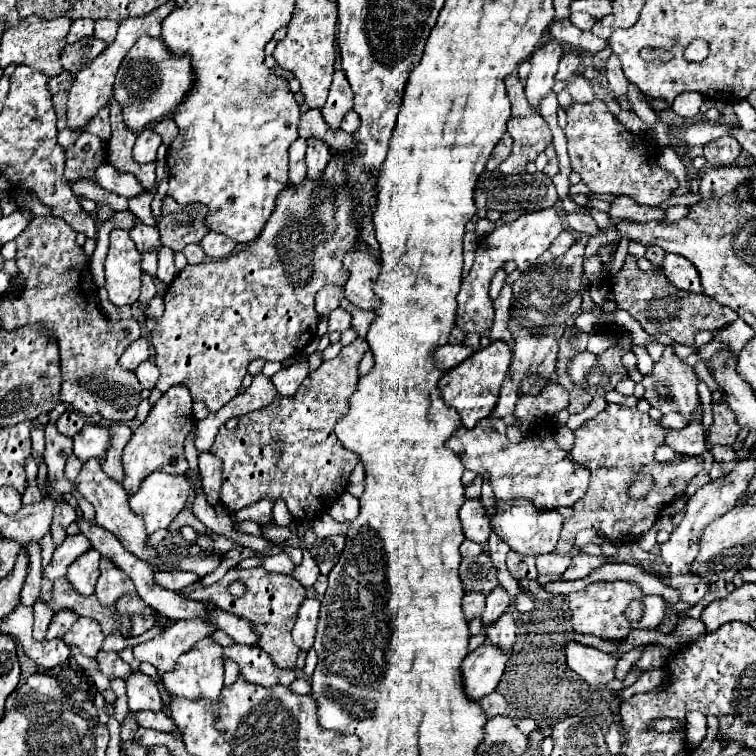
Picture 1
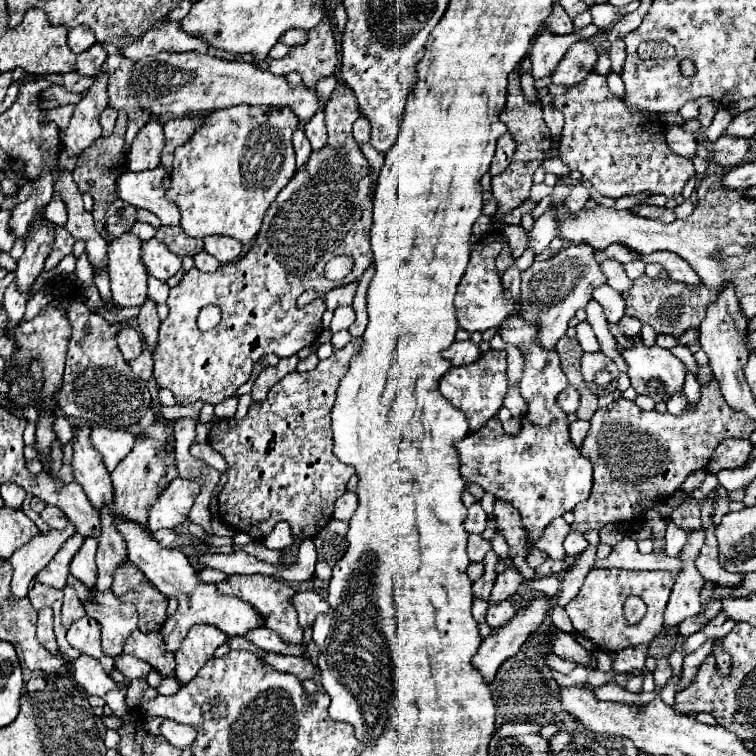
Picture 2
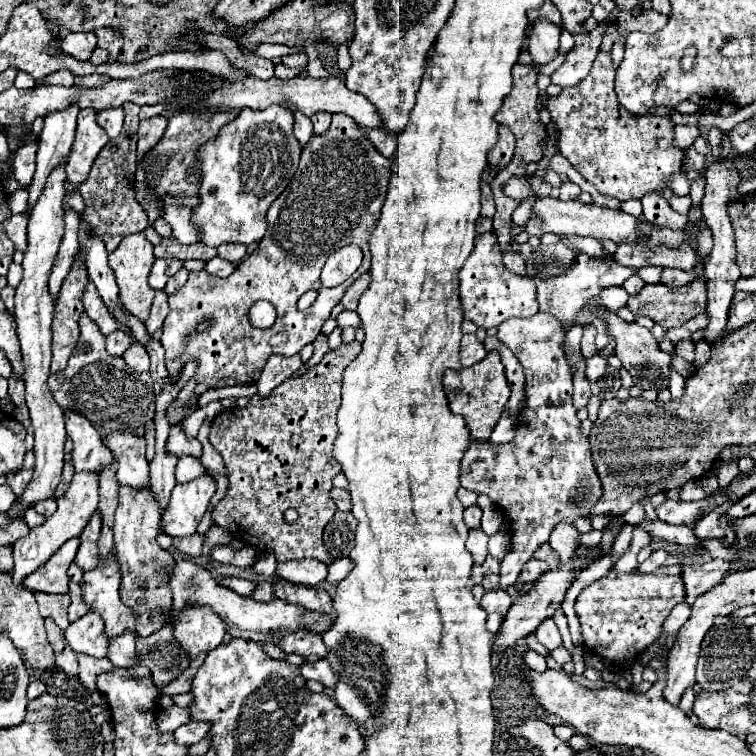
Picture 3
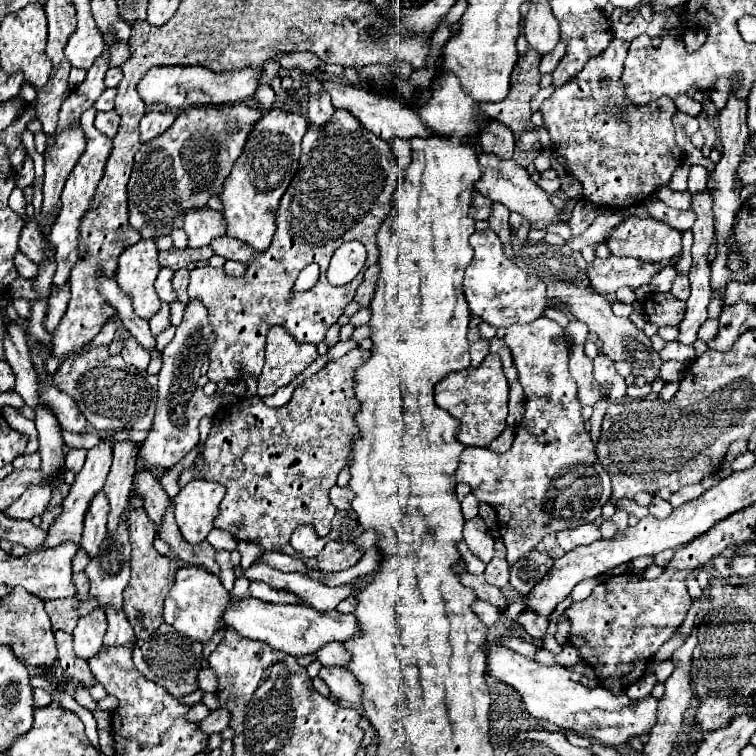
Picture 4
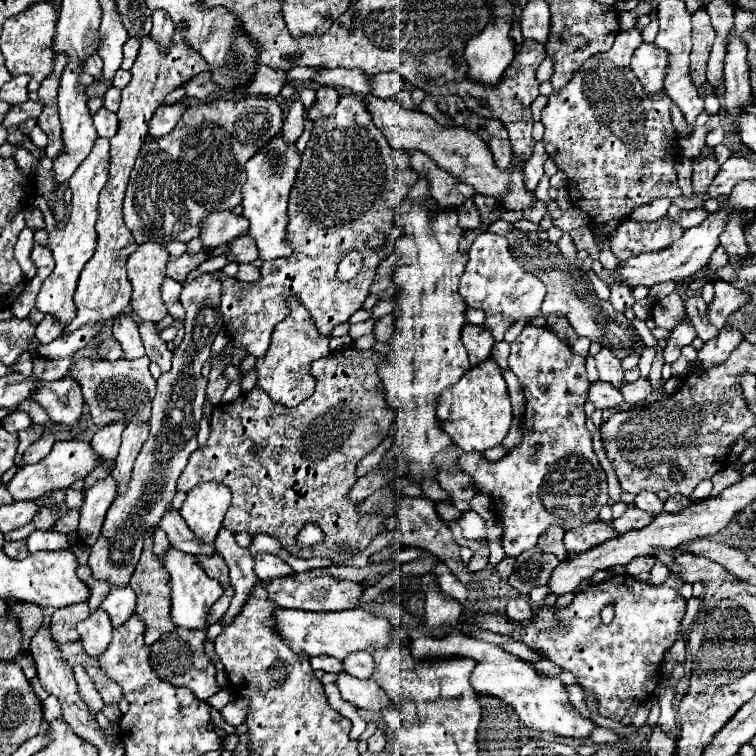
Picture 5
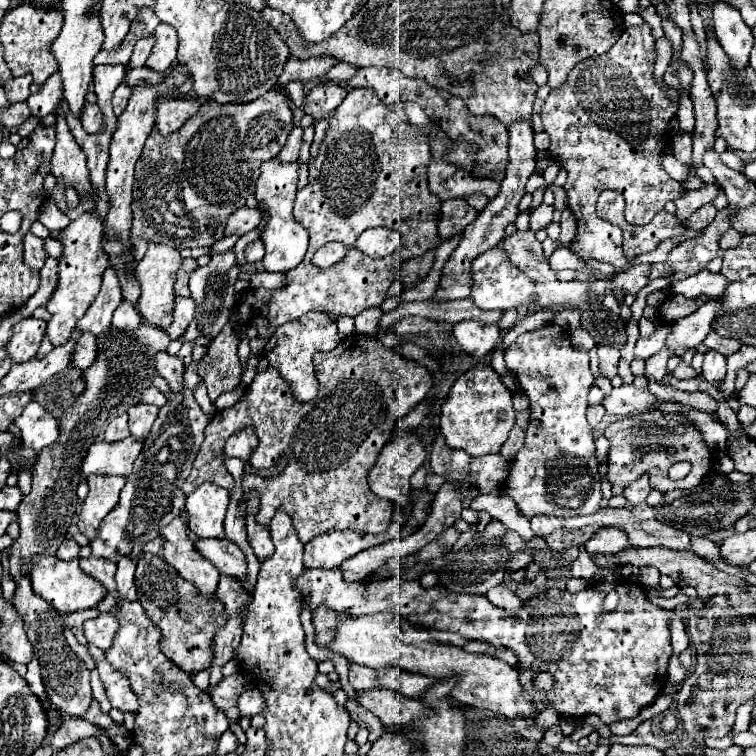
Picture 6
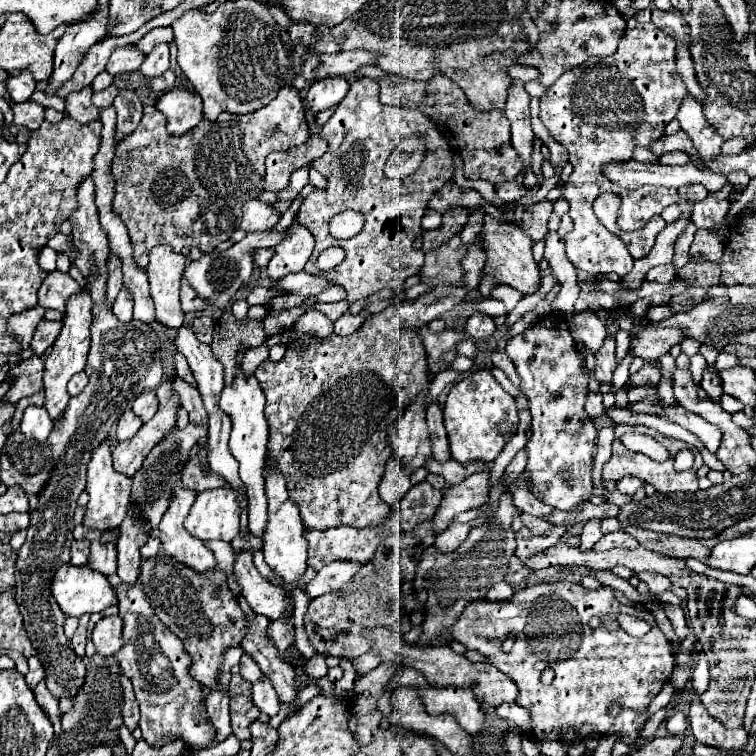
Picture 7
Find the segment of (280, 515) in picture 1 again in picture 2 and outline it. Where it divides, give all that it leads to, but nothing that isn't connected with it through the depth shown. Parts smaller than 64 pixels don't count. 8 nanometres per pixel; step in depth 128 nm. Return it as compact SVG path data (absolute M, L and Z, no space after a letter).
M278 522L274 532L268 536L268 540L264 540L264 546L276 546L276 548L288 548L292 546L292 530L288 522Z

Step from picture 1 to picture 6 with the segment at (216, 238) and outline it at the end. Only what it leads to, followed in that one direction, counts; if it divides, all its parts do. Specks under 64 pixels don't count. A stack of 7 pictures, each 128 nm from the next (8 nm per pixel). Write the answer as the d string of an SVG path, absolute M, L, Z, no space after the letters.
M256 240L256 242L248 244L244 252L246 252L246 260L248 260L248 262L258 262L258 260L262 260L262 258L264 258L264 244L262 244L262 240Z

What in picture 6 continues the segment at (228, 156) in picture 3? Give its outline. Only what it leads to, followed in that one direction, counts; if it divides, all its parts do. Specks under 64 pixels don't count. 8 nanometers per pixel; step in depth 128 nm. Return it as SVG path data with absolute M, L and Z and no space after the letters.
M276 158L262 162L260 178L256 182L254 196L258 200L258 210L262 210L264 216L264 228L262 228L262 242L266 246L266 256L262 260L264 268L268 272L286 272L296 268L308 246L308 232L292 218L292 206L298 190L298 164L284 164Z

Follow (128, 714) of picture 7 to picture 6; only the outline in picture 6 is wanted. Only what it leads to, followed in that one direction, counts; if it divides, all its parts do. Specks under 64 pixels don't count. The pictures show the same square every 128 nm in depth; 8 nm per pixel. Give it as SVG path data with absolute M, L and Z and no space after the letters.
M88 646L88 652L98 666L98 674L106 688L106 696L112 708L118 708L122 712L136 712L136 694L130 690L128 678L118 670L110 668L110 664L104 658L104 652L98 650L96 646Z

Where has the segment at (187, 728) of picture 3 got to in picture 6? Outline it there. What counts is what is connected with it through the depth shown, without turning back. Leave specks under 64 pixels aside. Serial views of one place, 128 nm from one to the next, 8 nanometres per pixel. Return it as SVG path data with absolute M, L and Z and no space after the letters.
M248 688L248 690L240 696L240 700L238 700L238 712L240 712L240 718L260 714L262 710L264 710L264 700L262 700L258 688Z

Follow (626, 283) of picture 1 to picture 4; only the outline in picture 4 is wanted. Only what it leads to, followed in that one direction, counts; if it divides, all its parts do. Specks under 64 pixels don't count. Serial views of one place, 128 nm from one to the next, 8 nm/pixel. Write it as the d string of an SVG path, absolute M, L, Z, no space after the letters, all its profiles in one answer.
M672 292L652 294L644 302L644 312L656 326L678 326L680 320L684 320L684 308L686 302L672 296Z

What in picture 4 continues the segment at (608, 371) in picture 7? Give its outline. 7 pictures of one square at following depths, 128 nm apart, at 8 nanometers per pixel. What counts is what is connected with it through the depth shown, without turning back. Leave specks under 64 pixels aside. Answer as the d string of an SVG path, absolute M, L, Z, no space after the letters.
M598 354L594 358L594 380L600 384L604 398L608 398L610 402L618 402L626 394L624 378L616 372L614 362L604 354Z

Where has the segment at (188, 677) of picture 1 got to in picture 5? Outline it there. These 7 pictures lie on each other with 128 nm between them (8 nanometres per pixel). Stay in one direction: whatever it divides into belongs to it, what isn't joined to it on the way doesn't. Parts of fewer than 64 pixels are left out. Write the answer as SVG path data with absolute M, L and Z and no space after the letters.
M170 548L164 556L164 568L170 574L170 618L176 626L190 628L190 630L204 630L206 632L206 622L208 622L208 612L212 604L222 596L222 586L218 580L212 580L196 562L196 558Z

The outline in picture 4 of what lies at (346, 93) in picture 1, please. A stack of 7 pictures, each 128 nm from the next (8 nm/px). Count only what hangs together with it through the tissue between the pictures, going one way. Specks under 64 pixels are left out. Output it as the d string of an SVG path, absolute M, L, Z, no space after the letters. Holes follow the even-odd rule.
M336 110L328 132L332 134L326 138L322 130L304 134L300 168L280 200L272 244L248 264L246 274L230 278L212 266L190 270L188 296L206 306L208 322L216 334L208 368L208 378L216 384L260 376L270 326L282 326L298 344L320 344L342 308L352 302L364 272L378 260L376 232L392 208L392 192L402 180L402 168L388 142L366 132L348 112ZM352 132L360 132L360 138L348 138ZM348 240L362 242L368 260L346 286L328 286L326 268L330 256ZM312 262L320 266L320 280L308 292L294 292L300 270Z

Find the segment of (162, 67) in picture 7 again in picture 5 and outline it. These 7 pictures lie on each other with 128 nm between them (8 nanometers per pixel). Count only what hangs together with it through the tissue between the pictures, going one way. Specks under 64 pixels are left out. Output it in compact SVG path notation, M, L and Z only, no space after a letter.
M156 10L152 12L152 38L160 44L160 48L166 48L170 44L172 38L172 30L174 30L174 22L170 20L170 16L164 10Z

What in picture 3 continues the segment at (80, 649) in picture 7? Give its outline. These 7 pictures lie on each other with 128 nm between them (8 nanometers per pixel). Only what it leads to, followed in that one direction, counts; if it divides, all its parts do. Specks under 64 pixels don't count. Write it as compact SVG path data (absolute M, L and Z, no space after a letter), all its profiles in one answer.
M34 592L38 608L42 618L50 616L54 618L54 622L66 630L68 628L68 606L70 606L70 596L68 594L46 594L46 592Z

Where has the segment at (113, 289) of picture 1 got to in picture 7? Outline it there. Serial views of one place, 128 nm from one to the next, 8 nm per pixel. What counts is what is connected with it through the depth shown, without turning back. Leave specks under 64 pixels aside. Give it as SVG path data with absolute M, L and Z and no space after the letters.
M154 246L146 268L150 280L150 296L156 308L156 322L168 328L184 324L184 312L178 302L178 288L184 270L184 254L174 252L170 246Z

